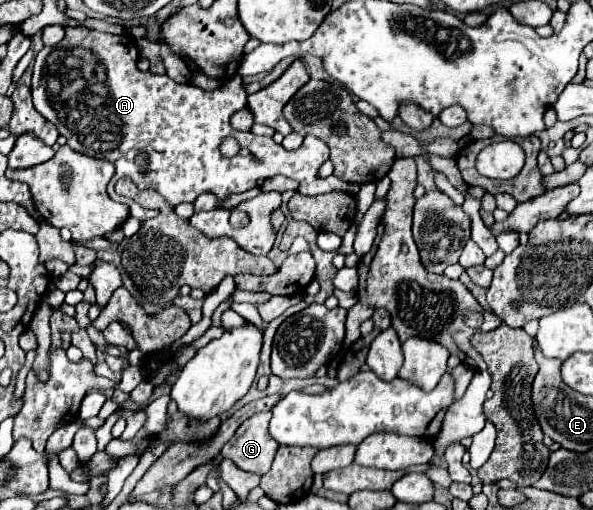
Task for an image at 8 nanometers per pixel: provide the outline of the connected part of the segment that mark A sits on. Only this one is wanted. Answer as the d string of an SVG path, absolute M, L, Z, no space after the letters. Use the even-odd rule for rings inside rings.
M64 26L66 36L62 42L50 48L42 48L34 58L34 76L32 76L32 98L34 108L52 124L56 124L58 132L66 136L68 146L80 154L108 160L116 164L124 156L134 156L136 152L148 152L150 166L148 174L142 176L136 166L128 172L128 176L134 176L134 184L142 188L156 190L168 206L178 204L192 204L200 194L210 192L216 196L218 202L226 202L234 194L242 194L248 188L260 186L266 178L272 178L276 174L288 176L300 184L300 192L306 196L324 194L332 190L342 190L356 194L358 184L342 182L334 176L320 178L318 168L326 162L328 146L314 138L306 136L304 144L296 152L284 150L280 144L276 144L272 138L256 136L252 132L238 132L230 126L230 116L236 110L242 110L246 104L246 90L240 74L224 80L224 84L212 92L202 90L194 84L178 84L168 76L154 76L152 72L142 72L136 68L136 62L140 58L140 52L132 38L128 36L116 36L98 32L86 26ZM232 136L240 142L240 152L234 158L224 158L218 150L218 144L222 138Z

